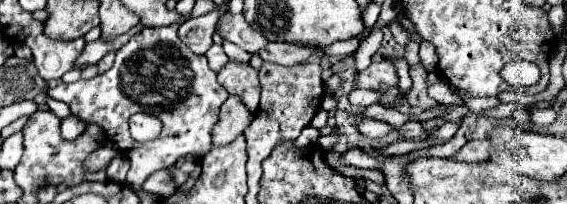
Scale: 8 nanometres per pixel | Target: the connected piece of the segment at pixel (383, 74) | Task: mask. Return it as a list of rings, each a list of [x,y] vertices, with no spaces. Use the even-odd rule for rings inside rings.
[[[382,59],[380,63],[370,63],[368,69],[356,75],[358,89],[388,89],[398,83],[396,67],[390,59]]]

